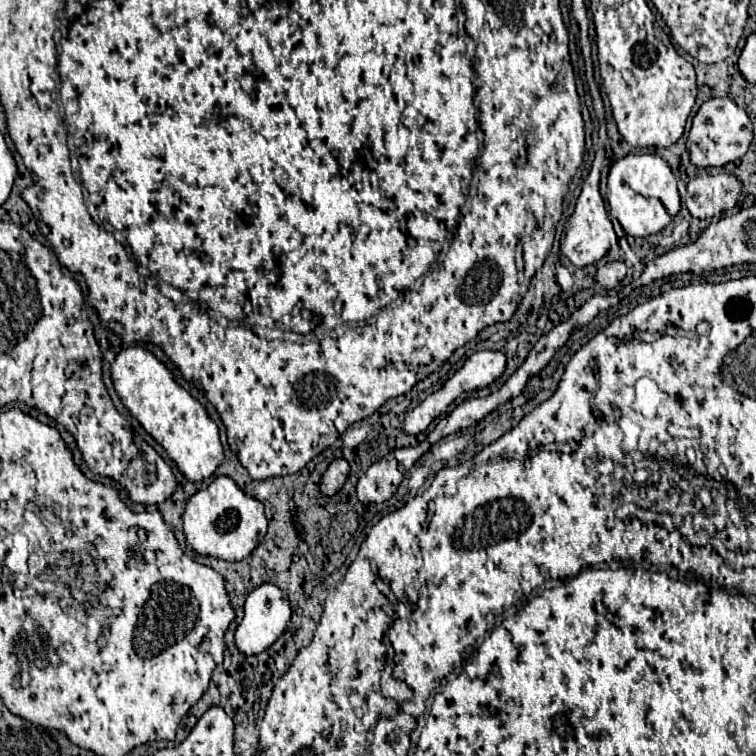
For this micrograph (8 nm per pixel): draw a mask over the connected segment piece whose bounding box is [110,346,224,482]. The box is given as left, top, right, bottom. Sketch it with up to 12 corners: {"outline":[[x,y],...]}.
{"outline":[[140,346],[110,374],[186,480],[224,460],[218,426]]}

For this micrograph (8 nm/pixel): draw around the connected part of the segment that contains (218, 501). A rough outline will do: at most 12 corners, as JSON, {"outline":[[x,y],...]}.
{"outline":[[218,476],[184,510],[186,542],[244,560],[266,536],[264,506]]}

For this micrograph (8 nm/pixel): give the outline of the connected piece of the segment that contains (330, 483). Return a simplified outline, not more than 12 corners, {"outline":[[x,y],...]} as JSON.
{"outline":[[334,460],[320,480],[324,496],[334,496],[346,482],[350,466]]}

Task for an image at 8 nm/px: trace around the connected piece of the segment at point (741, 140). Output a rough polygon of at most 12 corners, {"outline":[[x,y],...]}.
{"outline":[[730,98],[702,102],[686,140],[698,168],[742,158],[748,114]]}

